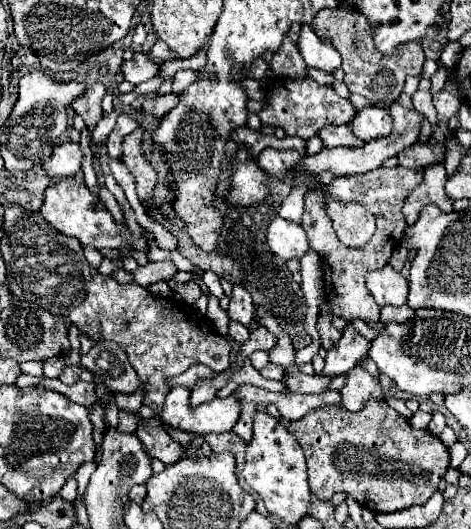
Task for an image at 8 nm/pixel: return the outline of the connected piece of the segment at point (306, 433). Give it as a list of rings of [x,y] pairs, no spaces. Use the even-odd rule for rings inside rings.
[[[375,397],[357,413],[341,405],[313,409],[287,429],[305,453],[309,487],[321,501],[343,491],[375,513],[409,509],[429,501],[449,467],[449,451],[435,435],[413,429],[403,415]]]

